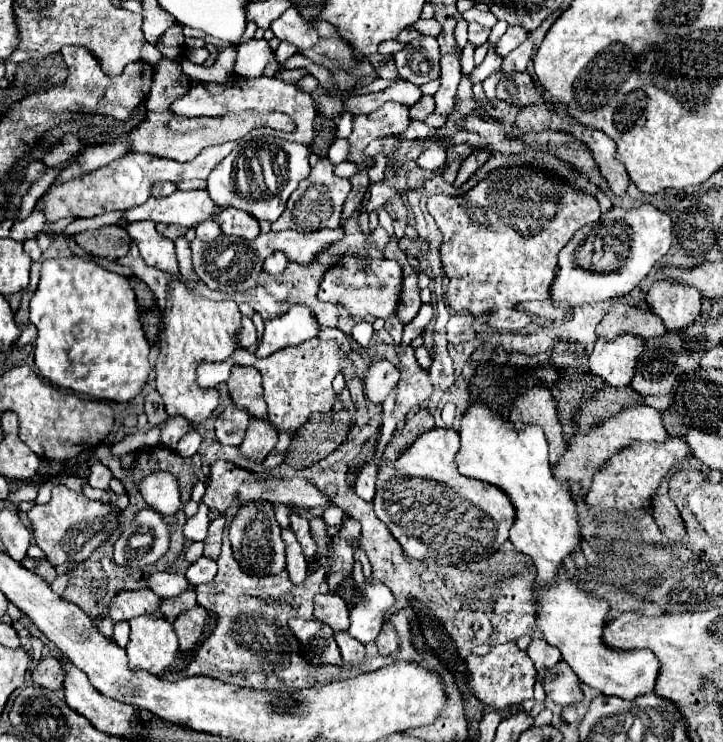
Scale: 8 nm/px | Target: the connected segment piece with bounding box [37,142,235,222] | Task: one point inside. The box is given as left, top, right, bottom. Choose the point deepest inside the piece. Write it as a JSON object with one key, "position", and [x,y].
{"position":[128,181]}

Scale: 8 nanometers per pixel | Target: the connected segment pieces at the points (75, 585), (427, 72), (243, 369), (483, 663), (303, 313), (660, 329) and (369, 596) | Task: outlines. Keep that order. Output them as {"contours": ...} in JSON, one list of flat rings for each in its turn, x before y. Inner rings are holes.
{"contours":[[[113,538,111,542,107,542,105,546,101,546,99,550,95,550,95,554,91,554,91,558,87,558,83,564,75,564,75,568,71,568,67,572,69,576,69,584,63,592,63,598,67,602,75,602,79,608,87,610,87,614,91,614,91,618,101,618,107,616,107,602,111,602,113,594,119,590,137,590,137,588,145,588,145,584,135,582,135,580,127,580,127,570,121,566,115,566,113,562]],[[417,36,411,40,403,50,399,50,395,56,395,66,399,70,399,76,413,82,413,84,425,84,439,76,439,46,437,38,433,36]],[[233,366,227,380,229,394,239,408,245,408,251,416,267,416,267,402,263,398,261,374,253,366]],[[507,642,501,646,493,646,485,656,467,656,467,670,473,694,487,706,493,708,507,708,511,704,521,704,527,698,533,698,533,684,535,684,535,666,529,658,527,650,521,650,517,642]],[[291,306,283,316,265,320,265,334,257,346,255,356,265,358,287,346,301,344,319,334,319,322,307,306]],[[617,302,611,306,611,310,597,326,597,334,605,338,615,338,615,334,623,334,623,332,631,332,647,340,663,334,665,326,663,320,653,310]],[[367,580,361,588,361,600,351,608,351,626,349,634,355,636,359,642,367,644,375,640,387,620,389,608,395,606,395,594,381,582,381,580],[365,604,365,606,357,606]]]}

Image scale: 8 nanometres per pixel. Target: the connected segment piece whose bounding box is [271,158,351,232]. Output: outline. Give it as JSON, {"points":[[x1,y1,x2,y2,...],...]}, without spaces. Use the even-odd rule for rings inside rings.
{"points":[[321,158,313,168,311,174,299,182,299,188,289,196,287,200,287,208,283,210,283,214,271,224,273,232,279,230,321,230,321,228,341,228,343,220,343,204,347,194,351,192,351,182,345,178,339,178,333,172,333,164,327,158]]}

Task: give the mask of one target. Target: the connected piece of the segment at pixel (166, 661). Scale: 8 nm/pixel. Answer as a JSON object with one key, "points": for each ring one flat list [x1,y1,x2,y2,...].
{"points":[[145,614,131,618,129,626,129,666,133,670,149,670,151,674,161,674,165,668,171,668,179,648,173,622,161,614]]}

